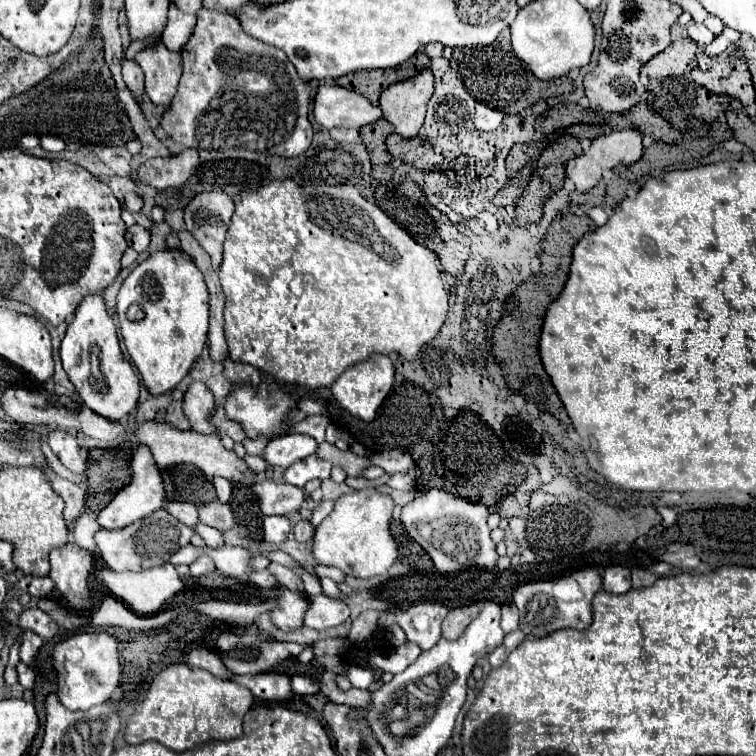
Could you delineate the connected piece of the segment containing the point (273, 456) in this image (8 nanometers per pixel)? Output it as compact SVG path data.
M286 434L280 438L274 438L264 448L264 460L270 466L288 468L290 464L308 458L316 452L316 440L306 434Z

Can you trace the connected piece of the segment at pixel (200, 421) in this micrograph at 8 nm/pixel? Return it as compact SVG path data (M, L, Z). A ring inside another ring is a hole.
M198 380L190 382L190 386L182 398L182 408L192 426L190 430L194 430L198 434L206 434L206 436L218 434L218 428L210 422L210 416L214 414L218 404L214 400L214 394L210 392L210 388L204 382L198 382Z

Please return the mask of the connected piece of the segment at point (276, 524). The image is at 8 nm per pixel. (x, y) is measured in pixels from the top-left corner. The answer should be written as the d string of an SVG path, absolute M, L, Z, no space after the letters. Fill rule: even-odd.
M266 516L264 518L264 540L270 544L282 544L292 530L286 516Z

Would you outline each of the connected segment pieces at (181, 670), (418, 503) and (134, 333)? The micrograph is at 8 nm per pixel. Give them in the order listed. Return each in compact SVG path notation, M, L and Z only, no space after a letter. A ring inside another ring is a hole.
M172 664L150 684L144 702L128 718L124 728L126 744L156 740L170 750L192 750L206 742L226 742L242 734L242 718L250 710L254 696L248 688L218 678L202 668Z
M436 488L426 494L416 494L414 502L404 506L400 516L406 532L430 554L440 572L458 572L470 566L488 570L496 568L498 552L494 540L490 538L486 518L488 508L484 504L472 504ZM456 516L462 516L462 522Z
M178 250L154 252L124 280L116 298L120 332L128 356L142 376L142 384L152 396L170 392L200 356L208 336L208 300L202 272L188 254ZM132 310L144 312L144 318L132 320Z

